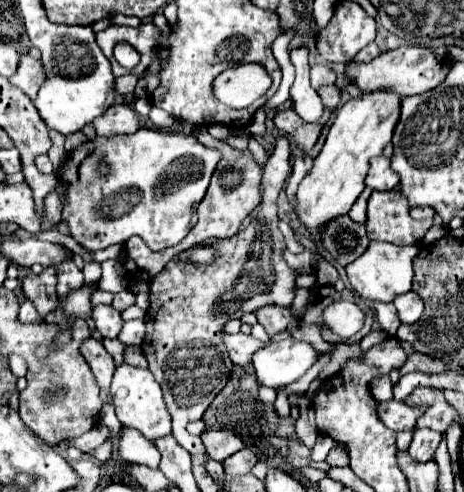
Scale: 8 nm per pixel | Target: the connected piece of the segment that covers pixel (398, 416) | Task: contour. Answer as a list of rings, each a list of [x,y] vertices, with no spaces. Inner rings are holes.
[[[387,401],[387,403],[379,403],[377,405],[377,413],[379,419],[383,421],[385,427],[393,429],[393,431],[403,431],[403,429],[413,429],[417,417],[423,413],[423,409],[413,409],[409,405],[405,405],[403,401]]]

